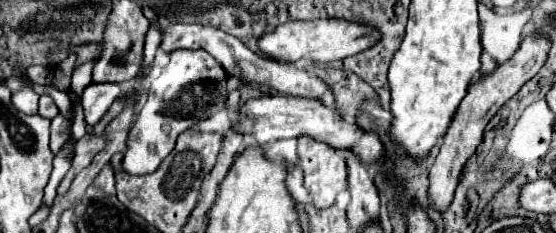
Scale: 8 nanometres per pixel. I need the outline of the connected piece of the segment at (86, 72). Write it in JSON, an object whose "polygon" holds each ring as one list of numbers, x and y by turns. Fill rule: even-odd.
{"polygon":[[87,61,83,63,83,67,77,67,77,71,73,73,71,78,71,91,75,91,77,96,82,95,83,90,91,83,91,71,93,71,93,65,97,61]]}

